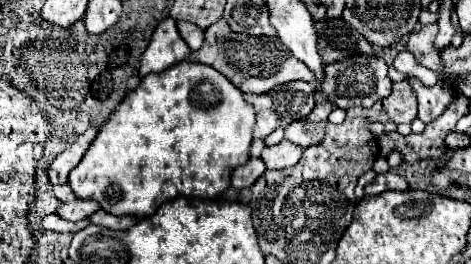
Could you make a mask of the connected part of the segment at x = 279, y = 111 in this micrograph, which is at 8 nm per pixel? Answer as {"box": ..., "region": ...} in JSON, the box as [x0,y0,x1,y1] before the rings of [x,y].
{"box":[244,82,314,138],"region":[[[286,82],[266,94],[244,94],[244,98],[256,110],[254,138],[266,138],[276,128],[306,118],[314,108],[312,82]]]}

